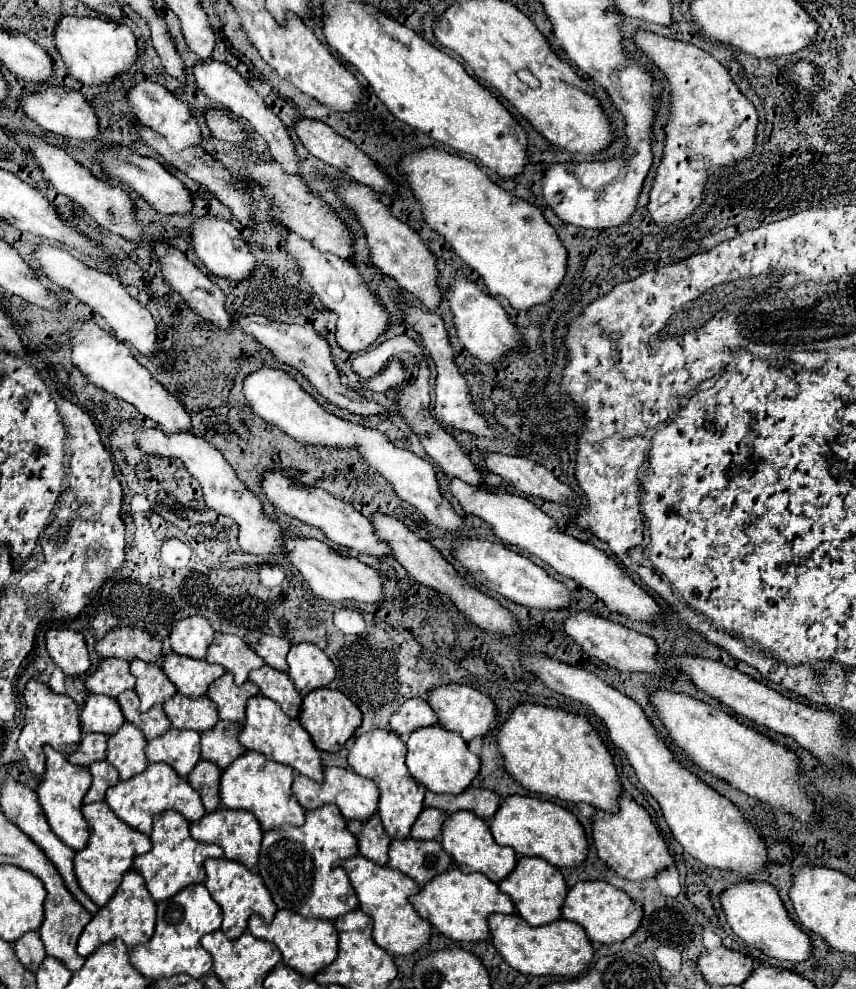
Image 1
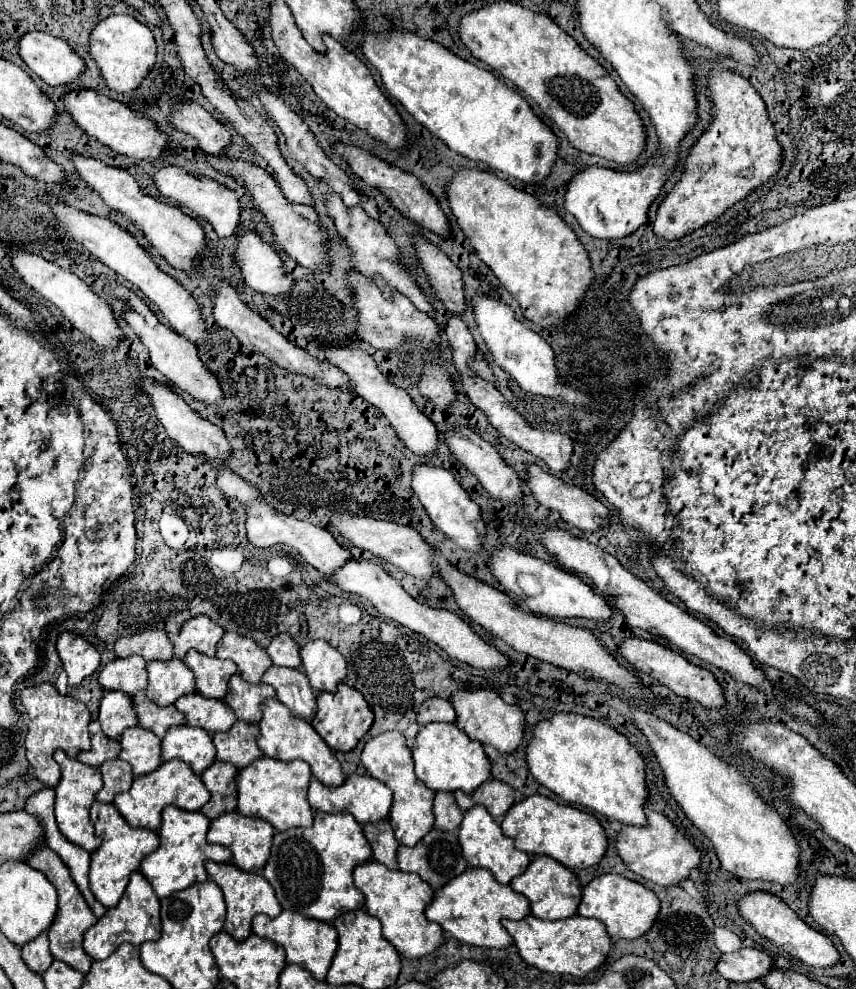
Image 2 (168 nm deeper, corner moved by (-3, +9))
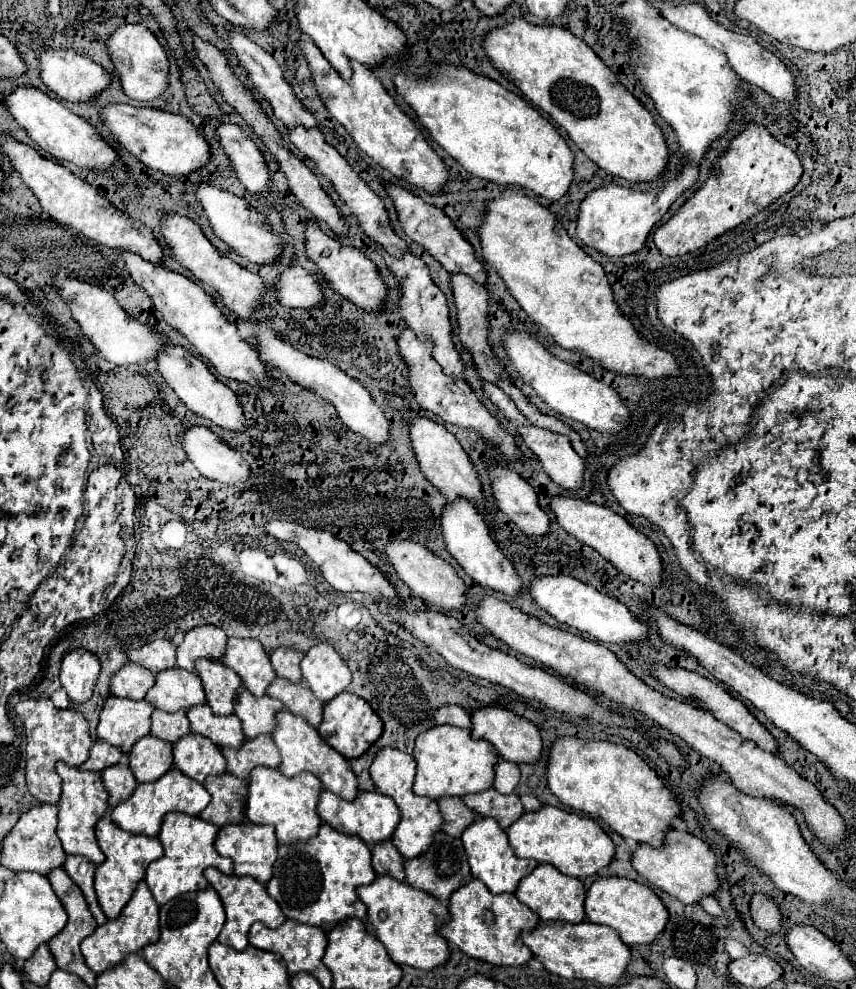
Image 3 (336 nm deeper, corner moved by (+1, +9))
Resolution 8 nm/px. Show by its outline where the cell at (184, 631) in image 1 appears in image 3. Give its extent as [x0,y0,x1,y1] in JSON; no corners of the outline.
[177,624,227,672]

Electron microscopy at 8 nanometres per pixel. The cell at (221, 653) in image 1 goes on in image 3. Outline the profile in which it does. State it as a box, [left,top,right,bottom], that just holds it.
[221,638,275,696]

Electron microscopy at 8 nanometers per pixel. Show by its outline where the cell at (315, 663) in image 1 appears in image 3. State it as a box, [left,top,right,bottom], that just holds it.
[301,642,351,704]

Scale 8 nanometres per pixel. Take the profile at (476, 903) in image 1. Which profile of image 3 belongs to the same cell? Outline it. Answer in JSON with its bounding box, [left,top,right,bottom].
[439,880,539,966]

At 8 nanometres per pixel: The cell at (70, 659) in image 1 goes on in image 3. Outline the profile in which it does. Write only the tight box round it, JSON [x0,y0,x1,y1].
[61,648,101,704]

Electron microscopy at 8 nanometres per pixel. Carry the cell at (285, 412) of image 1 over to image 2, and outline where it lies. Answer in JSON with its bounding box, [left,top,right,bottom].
[411,464,485,552]

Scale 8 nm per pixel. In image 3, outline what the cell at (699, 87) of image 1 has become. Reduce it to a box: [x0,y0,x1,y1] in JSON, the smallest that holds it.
[655,124,801,256]

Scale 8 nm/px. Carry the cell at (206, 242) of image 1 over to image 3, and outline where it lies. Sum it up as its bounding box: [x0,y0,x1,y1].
[275,264,323,310]

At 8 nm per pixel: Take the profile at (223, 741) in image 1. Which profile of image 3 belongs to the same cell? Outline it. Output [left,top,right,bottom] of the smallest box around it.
[221,736,279,778]

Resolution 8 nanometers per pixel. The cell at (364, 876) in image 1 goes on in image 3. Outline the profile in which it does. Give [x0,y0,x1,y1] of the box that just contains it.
[359,876,449,970]

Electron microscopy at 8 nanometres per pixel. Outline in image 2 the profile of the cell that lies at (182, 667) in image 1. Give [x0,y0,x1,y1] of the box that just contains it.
[183,650,237,698]

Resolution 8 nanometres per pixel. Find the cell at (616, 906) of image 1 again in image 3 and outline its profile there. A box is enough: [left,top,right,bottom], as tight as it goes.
[585,878,667,946]

